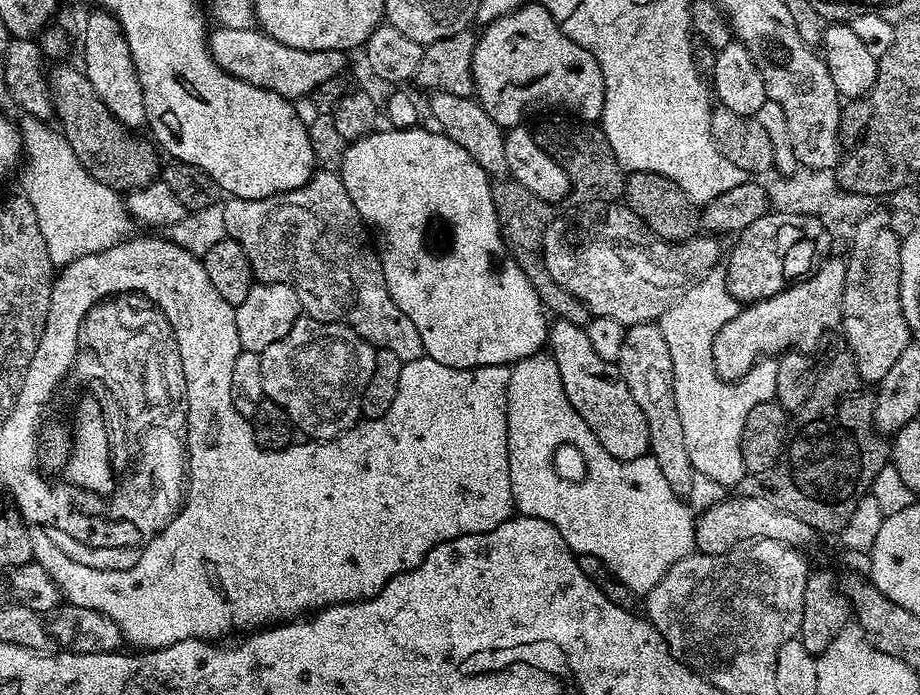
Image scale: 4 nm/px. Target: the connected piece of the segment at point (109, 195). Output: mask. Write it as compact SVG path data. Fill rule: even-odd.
M31 118L21 121L18 127L22 172L24 168L22 195L34 206L34 214L38 214L38 230L42 230L50 262L54 266L70 266L78 258L86 258L86 254L98 254L125 243L134 232L125 197L95 180L80 165L78 154L70 150L70 142L55 127Z

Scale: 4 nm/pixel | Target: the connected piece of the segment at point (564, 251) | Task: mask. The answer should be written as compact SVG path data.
M613 202L592 206L589 212L568 216L565 220L553 219L544 235L544 261L546 270L562 290L574 294L574 298L588 307L593 317L609 316L616 324L651 324L659 321L660 316L692 284L698 283L711 269L722 260L720 244L715 235L697 234L690 240L673 242L656 236L628 209L627 203Z

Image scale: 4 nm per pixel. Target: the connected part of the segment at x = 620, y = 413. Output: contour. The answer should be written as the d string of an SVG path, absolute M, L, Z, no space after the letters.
M556 320L550 328L550 351L554 362L558 362L558 374L562 374L562 390L566 390L570 406L574 406L574 410L578 410L586 426L590 426L606 454L619 460L633 460L649 455L650 426L646 426L646 414L642 414L638 402L634 402L634 394L630 394L626 382L620 377L619 367L613 361L611 364L600 357L599 350L592 345L591 338L584 331L581 325L565 320Z

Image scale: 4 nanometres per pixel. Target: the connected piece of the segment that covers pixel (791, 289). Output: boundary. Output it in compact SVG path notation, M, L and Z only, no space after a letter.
M825 259L812 275L795 281L768 300L741 307L740 313L718 330L712 347L712 361L722 380L741 380L765 354L812 350L831 328L841 327L844 318L842 290L848 275L845 261L832 259Z

